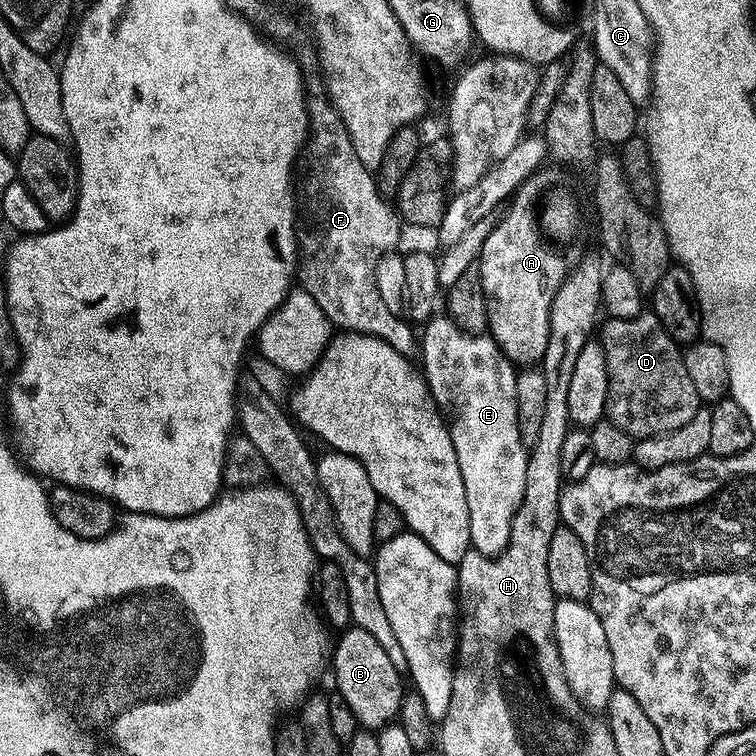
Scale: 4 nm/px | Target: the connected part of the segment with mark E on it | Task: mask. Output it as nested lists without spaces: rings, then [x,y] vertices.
[[[436,314],[432,319],[423,325],[424,336],[422,332],[422,352],[424,348],[424,364],[422,371],[424,378],[428,382],[428,389],[432,391],[432,397],[440,405],[440,411],[444,413],[450,438],[454,442],[454,454],[458,454],[458,466],[462,470],[462,486],[466,486],[466,510],[470,510],[470,538],[472,539],[472,548],[481,552],[484,556],[499,556],[504,548],[510,542],[510,526],[518,506],[522,502],[522,494],[526,490],[526,462],[528,461],[529,449],[525,448],[522,438],[518,434],[518,406],[516,405],[516,374],[517,369],[511,360],[507,360],[504,351],[493,342],[491,335],[472,336],[468,332],[462,331],[448,315]]]

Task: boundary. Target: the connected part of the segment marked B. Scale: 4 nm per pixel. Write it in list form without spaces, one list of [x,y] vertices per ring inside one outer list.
[[[349,626],[339,636],[340,641],[337,644],[335,641],[330,652],[330,672],[336,675],[335,691],[346,698],[346,706],[354,710],[354,718],[361,729],[385,728],[399,717],[400,704],[404,701],[406,684],[401,669],[390,662],[386,650],[382,650],[382,646],[378,646],[377,640],[371,634],[366,634],[366,630]]]

